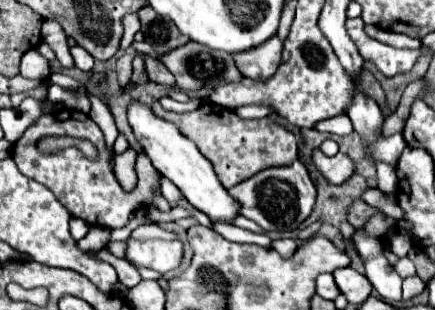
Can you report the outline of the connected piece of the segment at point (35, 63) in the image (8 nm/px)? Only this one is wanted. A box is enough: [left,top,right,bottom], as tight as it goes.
[20,48,50,80]

